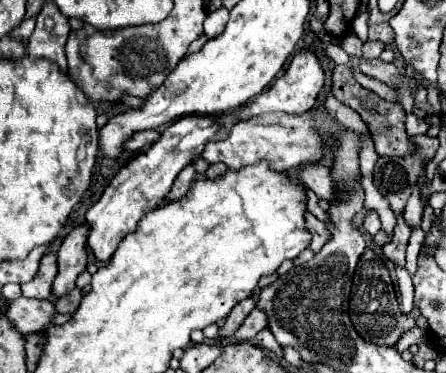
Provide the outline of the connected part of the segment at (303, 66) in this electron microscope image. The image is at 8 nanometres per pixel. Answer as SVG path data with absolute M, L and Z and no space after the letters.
M302 50L292 58L286 72L268 90L264 90L260 96L256 96L254 102L246 104L246 116L250 118L250 116L258 116L258 114L268 114L268 112L284 112L284 114L300 116L314 106L316 96L322 90L322 86L324 86L324 70L322 70L318 58L310 50Z

